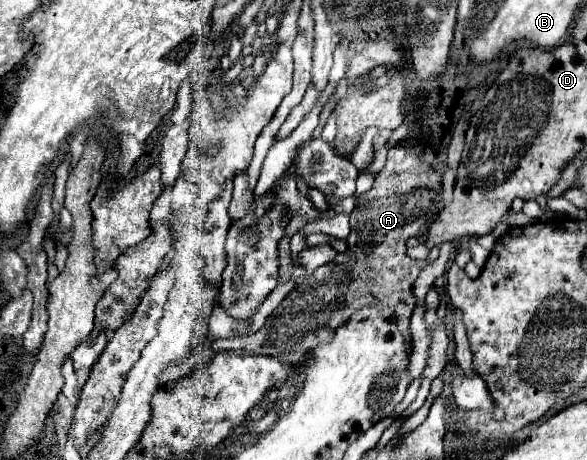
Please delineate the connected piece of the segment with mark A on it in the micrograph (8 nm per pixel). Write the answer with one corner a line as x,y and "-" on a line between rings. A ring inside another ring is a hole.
391,147
385,167
375,177
375,185
359,195
357,207
351,213
349,251
339,253
333,263
319,267
311,277
297,279
285,301
267,317
257,333
239,339
217,339
213,351
241,349
251,355
271,355
283,359
283,363
295,363
305,357
303,351
309,351
315,343
327,341
343,319
349,319
359,307
371,303
371,299
387,303
395,315
399,315
403,335
411,339
409,317
415,307
413,281
427,263
413,261
407,255
405,241
429,229
439,213
439,205
441,173
409,147

